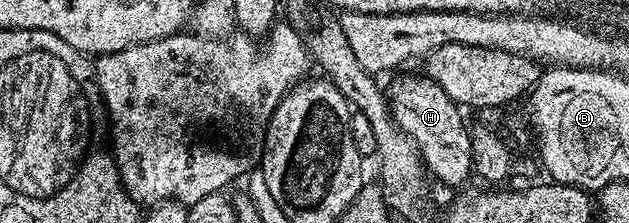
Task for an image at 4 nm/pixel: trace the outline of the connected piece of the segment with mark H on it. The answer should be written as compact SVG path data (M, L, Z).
M416 76L398 77L397 80L394 81L392 85L390 86L387 85L386 95L388 98L388 106L392 110L393 120L395 120L396 125L398 125L398 127L402 129L404 133L406 133L406 135L408 135L410 139L412 139L415 142L416 149L419 150L421 158L424 159L425 169L427 169L427 171L431 173L431 175L433 172L433 174L436 175L437 178L440 179L442 183L449 184L449 186L452 188L457 187L456 189L459 189L461 186L464 186L464 185L459 186L459 184L466 183L468 180L468 175L471 177L473 175L474 169L472 166L472 134L469 125L467 126L464 125L463 114L465 115L465 113L462 111L461 105L455 104L455 102L453 102L453 100L451 100L449 96L446 94L446 90L442 90L442 88L437 84L435 84L435 82L433 82L432 80L429 80L427 78L421 78L421 80L419 80L419 78Z

